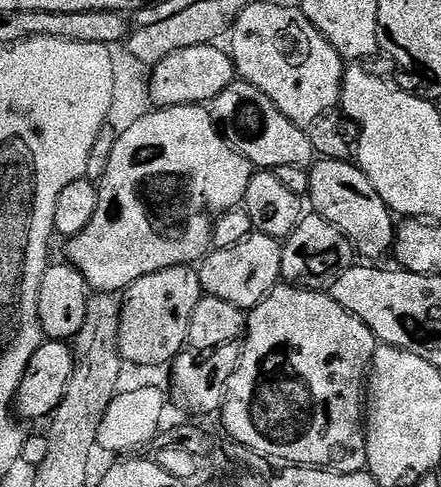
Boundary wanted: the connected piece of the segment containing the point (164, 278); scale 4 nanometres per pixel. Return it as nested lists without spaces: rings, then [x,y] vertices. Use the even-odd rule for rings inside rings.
[[[193,266],[148,273],[127,287],[121,296],[122,312],[118,329],[118,352],[123,360],[138,367],[173,364],[174,358],[187,346],[188,324],[203,294],[202,282]]]

